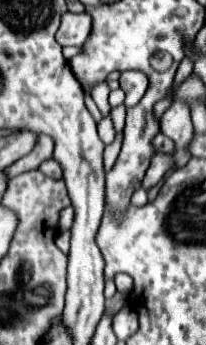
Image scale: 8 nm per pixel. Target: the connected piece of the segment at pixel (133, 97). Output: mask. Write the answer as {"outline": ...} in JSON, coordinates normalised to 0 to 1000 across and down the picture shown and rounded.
{"outline":[[[636,203],[636,209],[597,209],[578,226],[578,243],[597,261],[626,261],[617,284],[607,284],[607,307],[636,313],[675,296],[675,284],[704,272],[704,261],[723,255],[723,232],[704,214],[684,214],[675,203]]]}

